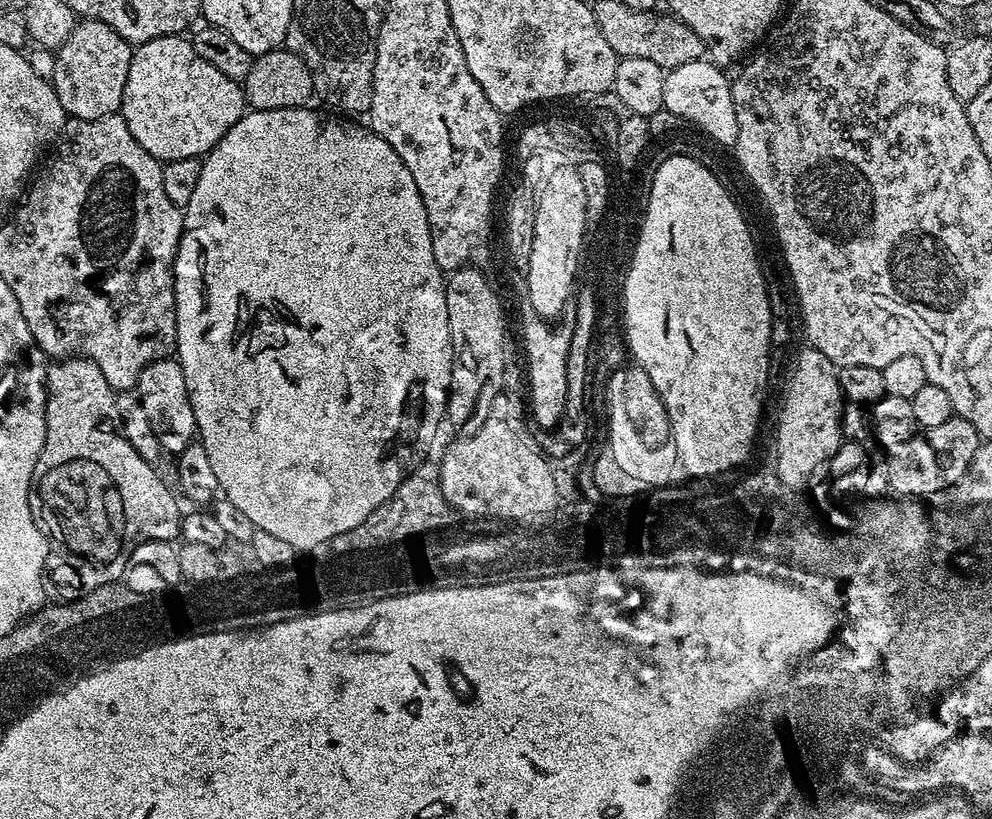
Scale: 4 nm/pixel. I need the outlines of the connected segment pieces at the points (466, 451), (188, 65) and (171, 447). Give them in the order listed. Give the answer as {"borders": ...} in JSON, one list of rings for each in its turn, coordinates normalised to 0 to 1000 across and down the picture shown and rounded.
{"borders":[[[[506,481],[498,486],[498,496],[494,496],[494,505],[486,520],[473,532],[465,531],[448,552],[448,558],[442,562],[444,568],[444,592],[446,603],[450,608],[471,620],[473,625],[504,626],[504,630],[528,630],[533,625],[544,625],[556,619],[558,592],[556,591],[556,574],[553,558],[548,556],[542,545],[537,524],[530,512],[529,499],[513,481]]],[[[164,44],[136,55],[131,71],[131,90],[127,90],[127,110],[123,110],[123,129],[120,140],[125,143],[127,154],[156,195],[168,198],[179,193],[207,192],[220,172],[246,143],[248,128],[243,99],[228,95],[224,85],[219,85],[200,71],[193,48],[180,44]]],[[[166,437],[148,444],[139,462],[135,480],[142,488],[143,498],[151,510],[151,520],[166,553],[180,554],[196,541],[200,532],[196,496],[192,496],[192,476],[188,476],[188,457],[183,457],[180,440]]]]}

